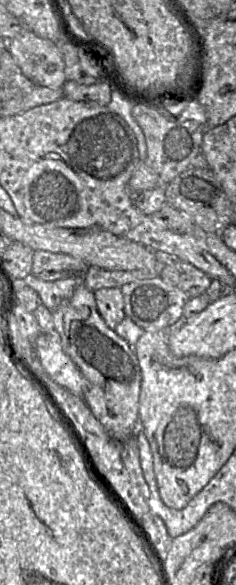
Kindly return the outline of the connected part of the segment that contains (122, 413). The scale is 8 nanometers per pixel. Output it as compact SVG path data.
M83 283L79 284L73 295L52 310L54 329L61 337L63 350L78 367L88 382L84 400L93 415L106 432L118 441L126 441L136 434L139 425L139 394L141 387L141 368L134 348L115 330L111 329L98 312L94 291Z

